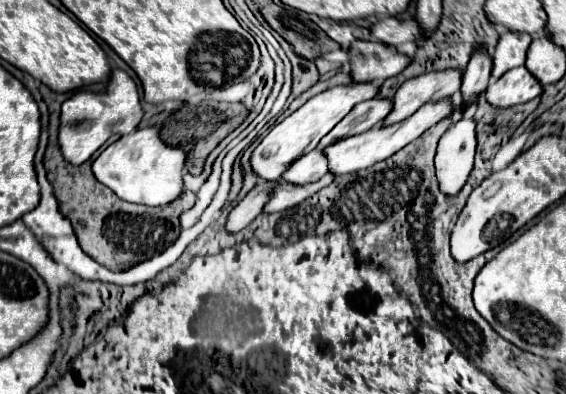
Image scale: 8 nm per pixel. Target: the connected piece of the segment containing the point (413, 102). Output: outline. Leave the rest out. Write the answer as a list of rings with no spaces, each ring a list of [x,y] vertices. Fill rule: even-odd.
[[[444,70],[444,72],[430,72],[418,78],[406,80],[404,86],[394,96],[394,108],[382,122],[384,126],[402,122],[410,118],[422,104],[438,102],[450,98],[454,92],[460,90],[462,72],[460,70]]]

